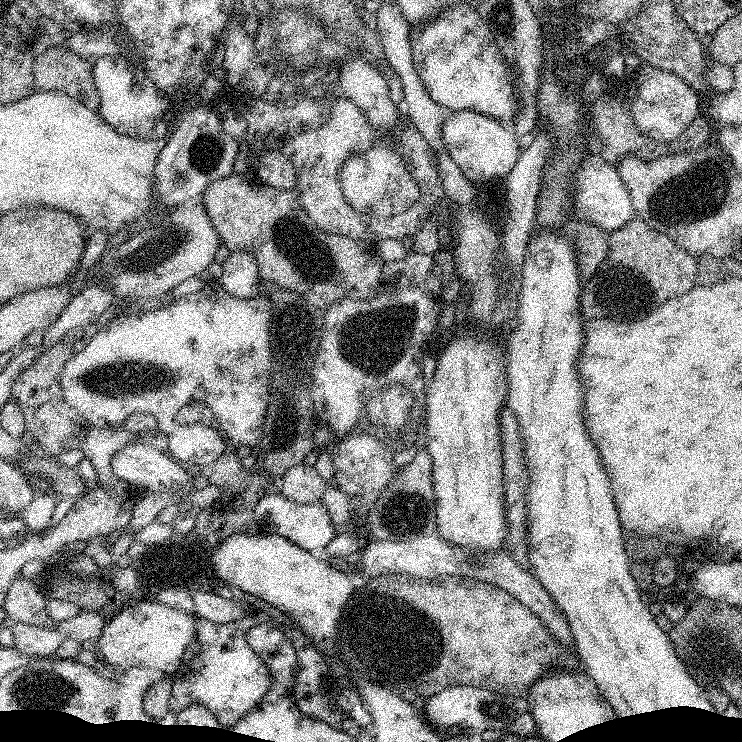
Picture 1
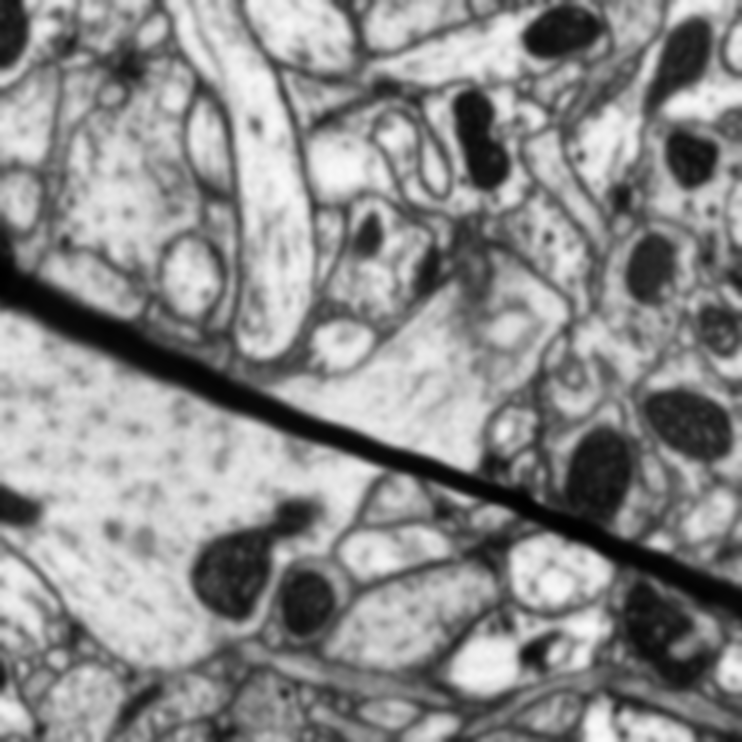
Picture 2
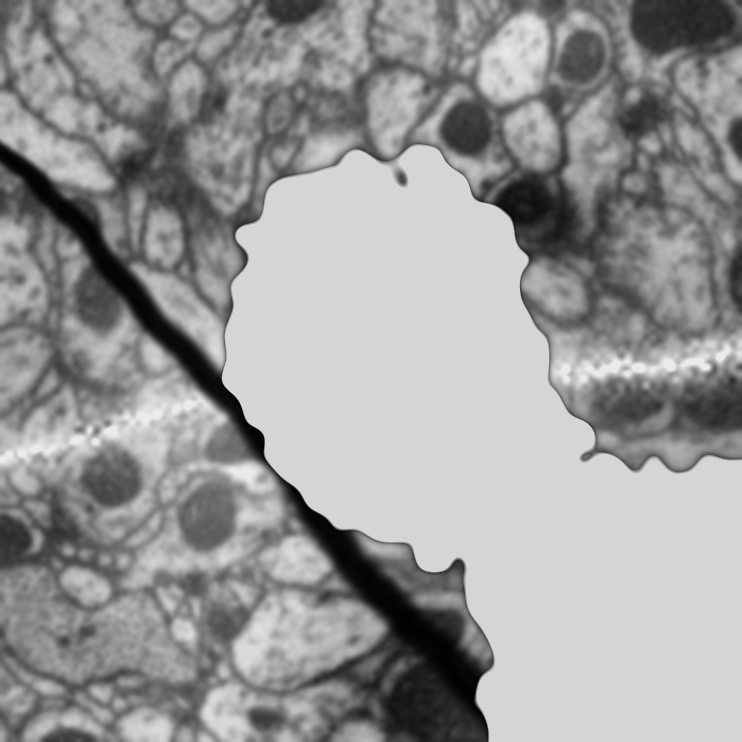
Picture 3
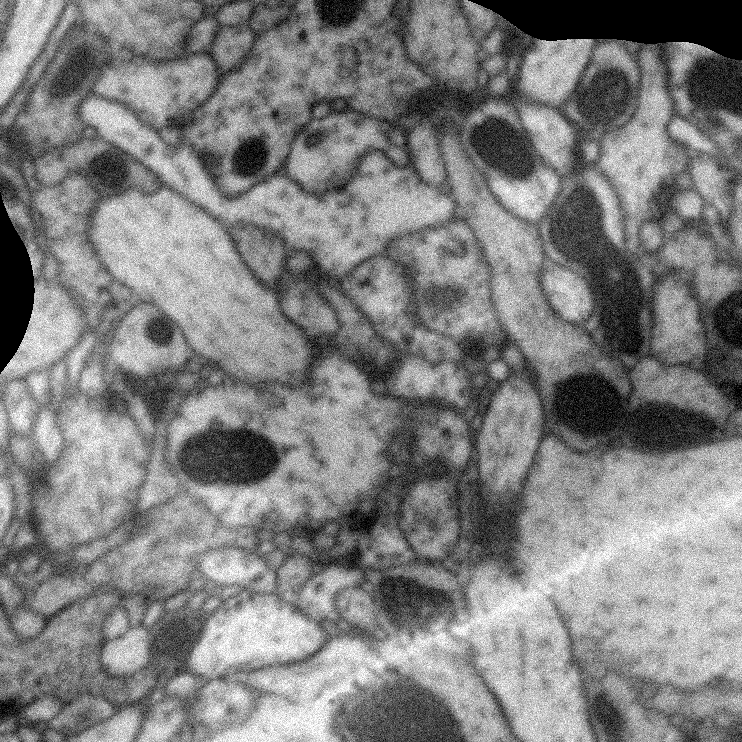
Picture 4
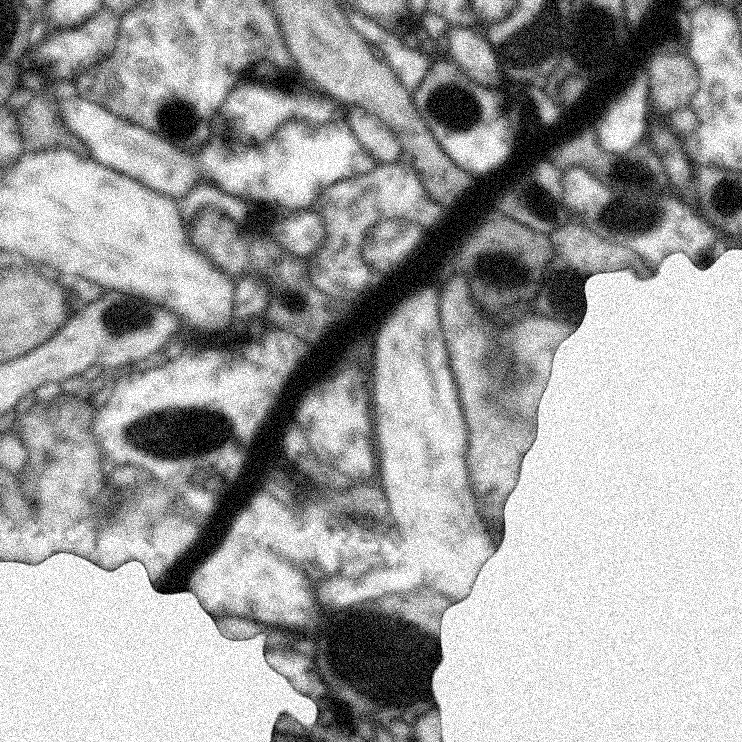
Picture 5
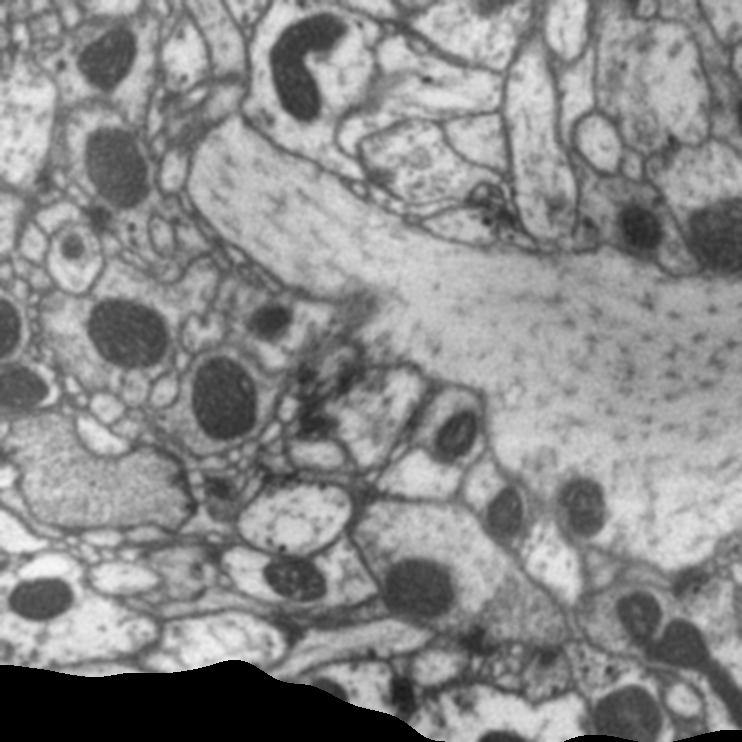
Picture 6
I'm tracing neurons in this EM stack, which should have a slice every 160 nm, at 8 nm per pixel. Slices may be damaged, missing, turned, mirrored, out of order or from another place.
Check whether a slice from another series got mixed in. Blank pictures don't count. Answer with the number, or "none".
none

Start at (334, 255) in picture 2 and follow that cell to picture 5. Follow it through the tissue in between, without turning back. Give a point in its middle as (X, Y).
(391, 191)

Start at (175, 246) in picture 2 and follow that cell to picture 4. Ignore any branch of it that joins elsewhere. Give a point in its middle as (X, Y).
(568, 295)

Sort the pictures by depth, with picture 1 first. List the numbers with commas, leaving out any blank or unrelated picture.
1, 5, 4, 3, 6, 2

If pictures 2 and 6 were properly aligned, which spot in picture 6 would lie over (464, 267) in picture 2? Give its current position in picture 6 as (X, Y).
(326, 181)

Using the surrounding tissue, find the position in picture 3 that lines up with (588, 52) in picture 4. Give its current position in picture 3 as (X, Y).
(556, 18)

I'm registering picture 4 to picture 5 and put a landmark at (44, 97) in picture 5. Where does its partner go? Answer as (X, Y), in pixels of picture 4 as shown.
(123, 127)

